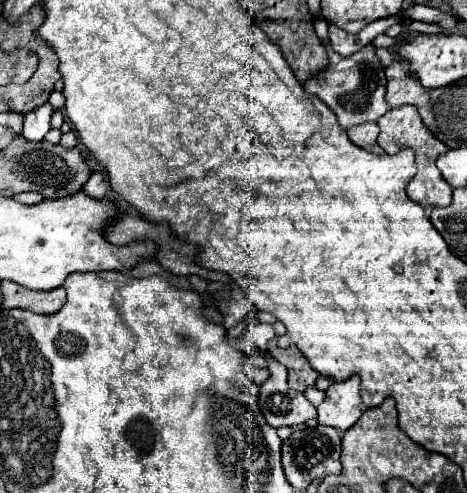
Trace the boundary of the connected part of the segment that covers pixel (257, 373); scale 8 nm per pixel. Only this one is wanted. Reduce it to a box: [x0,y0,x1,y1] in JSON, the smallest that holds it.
[245,356,269,386]

